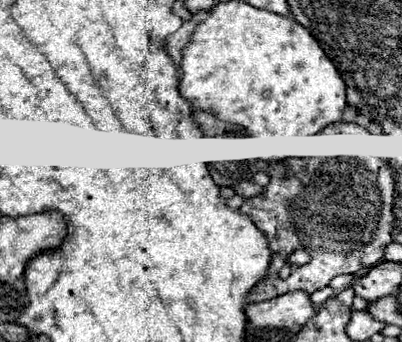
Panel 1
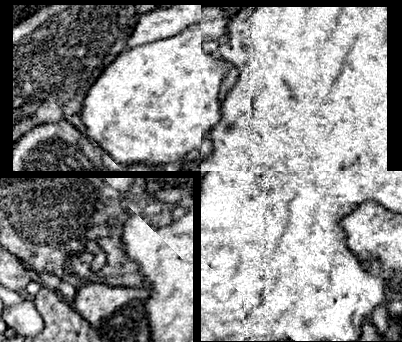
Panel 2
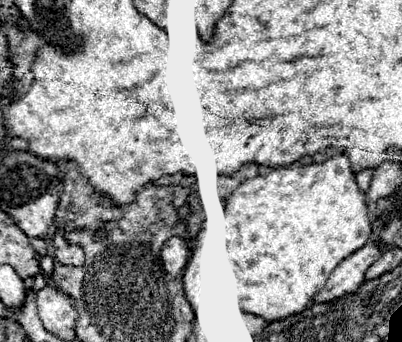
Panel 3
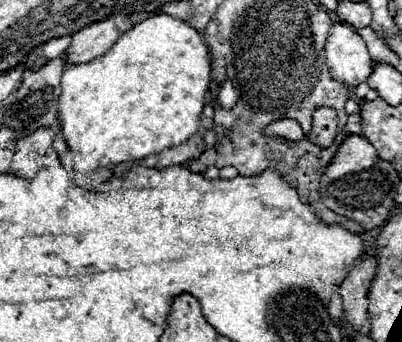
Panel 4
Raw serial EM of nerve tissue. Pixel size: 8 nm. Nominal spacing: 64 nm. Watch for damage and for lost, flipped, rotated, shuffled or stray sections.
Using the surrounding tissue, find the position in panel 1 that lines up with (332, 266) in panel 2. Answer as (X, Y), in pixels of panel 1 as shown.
(81, 274)

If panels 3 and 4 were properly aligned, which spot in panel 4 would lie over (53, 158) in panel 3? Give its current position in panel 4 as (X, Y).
(331, 207)

